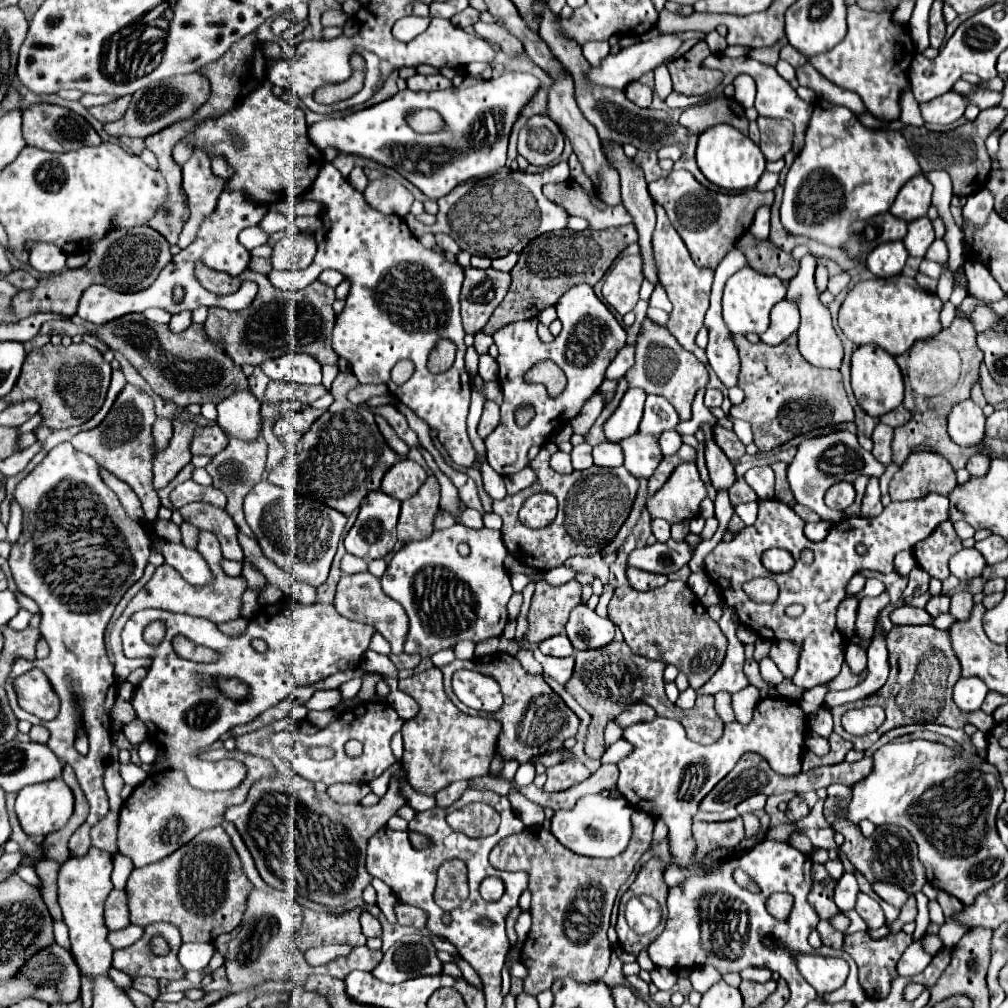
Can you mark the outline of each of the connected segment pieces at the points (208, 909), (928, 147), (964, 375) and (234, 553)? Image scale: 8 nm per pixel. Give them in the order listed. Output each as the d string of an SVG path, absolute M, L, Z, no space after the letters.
M217 826L203 830L201 834L197 834L197 838L193 838L193 842L187 842L185 846L181 846L181 850L169 854L169 858L163 858L161 862L149 864L145 868L135 868L127 880L125 890L133 924L149 926L153 922L169 922L179 928L183 942L213 942L219 934L231 932L239 926L253 884L243 874L241 860L231 844L229 834L221 826Z
M993 106L987 110L981 110L979 118L973 122L967 122L951 132L931 132L925 126L923 128L905 128L903 136L909 140L909 146L917 154L917 160L923 168L923 174L929 170L945 170L953 180L953 194L957 196L969 196L985 188L985 182L991 172L991 158L985 148L987 136L1003 122L1007 110L1001 106Z
M955 316L955 320L947 330L942 330L932 338L917 341L917 344L909 350L909 354L906 352L896 357L902 373L906 375L909 370L909 384L905 384L903 406L913 412L913 418L903 426L895 428L891 444L893 464L901 466L913 446L927 446L933 448L937 454L941 454L955 470L965 468L971 454L966 454L967 448L956 445L947 436L945 418L957 402L971 398L971 390L979 382L979 364L983 360L983 354L977 348L975 336L977 332L973 330L973 324L967 318Z
M193 502L179 508L183 520L195 524L199 530L209 530L213 534L225 534L225 558L227 560L243 560L243 550L237 542L237 526L229 514L225 514L219 506L209 506L205 502Z

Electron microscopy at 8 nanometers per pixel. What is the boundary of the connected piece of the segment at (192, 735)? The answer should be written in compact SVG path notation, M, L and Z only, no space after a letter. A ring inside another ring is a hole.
M285 602L261 606L261 610L249 620L247 630L239 638L229 638L219 632L217 624L191 616L191 614L173 614L167 610L147 608L135 612L123 630L123 652L129 658L151 658L147 676L135 688L133 708L137 718L147 726L149 740L155 738L155 744L161 746L163 754L155 760L153 772L161 770L181 770L189 784L199 790L231 790L239 786L245 778L247 768L235 760L205 762L199 758L199 752L209 748L221 734L229 732L233 726L251 722L267 708L275 706L287 698L297 686L315 684L337 672L357 668L375 628L369 624L357 624L349 618L337 614L333 604L313 604L303 606L297 602ZM149 620L167 620L167 634L159 646L151 646L143 640L143 628ZM183 635L203 644L207 648L223 652L223 656L213 664L199 664L183 660L175 654L171 646L173 636ZM253 640L265 640L267 652L259 654L251 644ZM203 678L239 678L247 682L251 694L243 702L233 702L215 688L211 688Z

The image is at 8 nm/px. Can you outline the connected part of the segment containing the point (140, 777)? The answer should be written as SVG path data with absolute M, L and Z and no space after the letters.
M121 764L121 778L125 780L127 786L139 786L145 778L147 778L147 772L141 770L139 766L135 764Z

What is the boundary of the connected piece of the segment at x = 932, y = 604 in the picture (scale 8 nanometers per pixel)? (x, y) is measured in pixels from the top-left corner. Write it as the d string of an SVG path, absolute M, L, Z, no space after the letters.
M941 594L941 596L935 596L935 598L931 598L931 600L927 602L925 610L927 610L927 612L933 616L933 618L937 618L939 614L945 614L945 612L949 612L949 596Z

